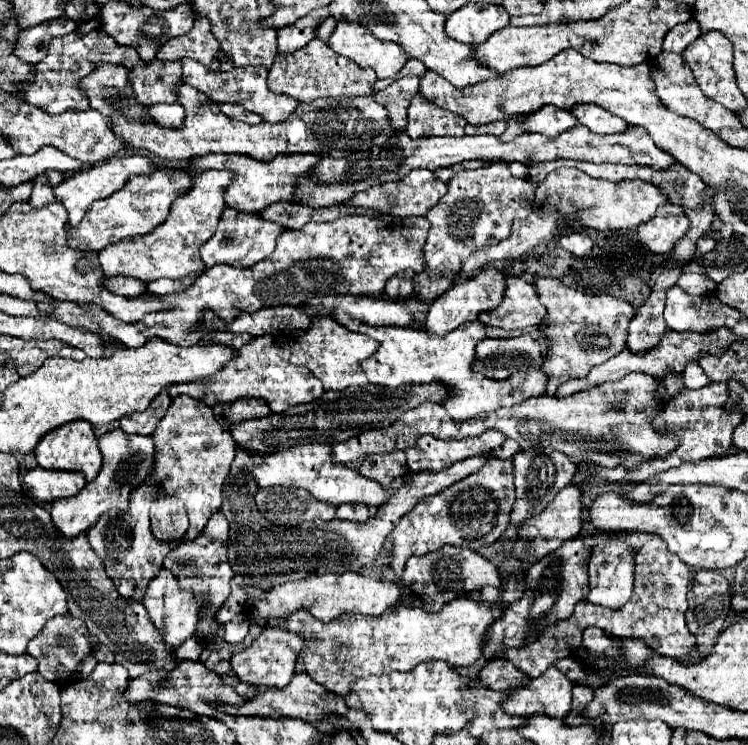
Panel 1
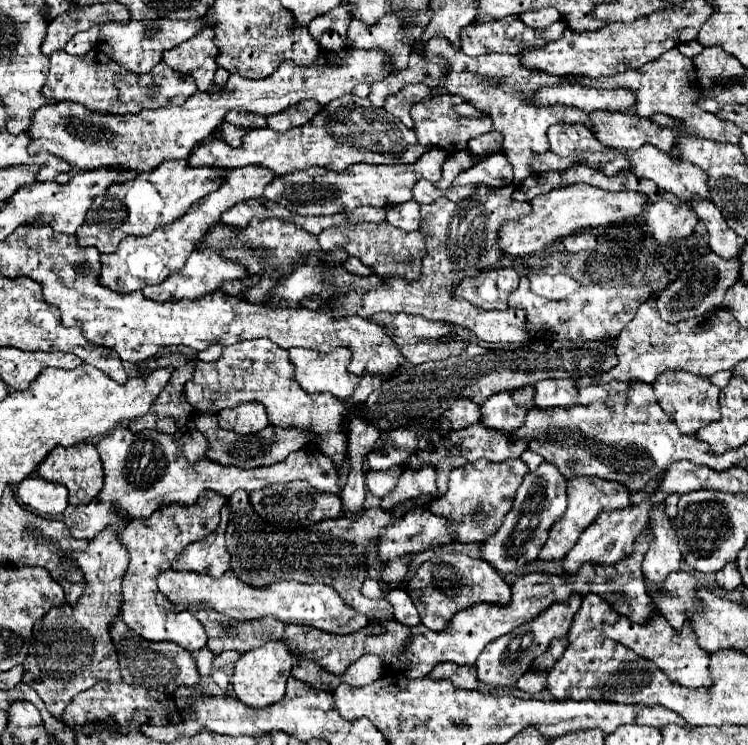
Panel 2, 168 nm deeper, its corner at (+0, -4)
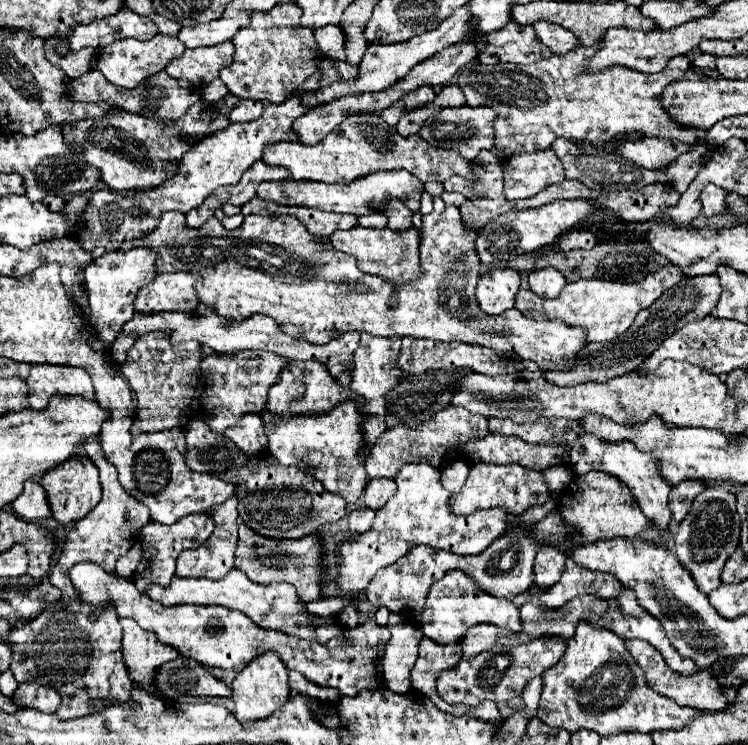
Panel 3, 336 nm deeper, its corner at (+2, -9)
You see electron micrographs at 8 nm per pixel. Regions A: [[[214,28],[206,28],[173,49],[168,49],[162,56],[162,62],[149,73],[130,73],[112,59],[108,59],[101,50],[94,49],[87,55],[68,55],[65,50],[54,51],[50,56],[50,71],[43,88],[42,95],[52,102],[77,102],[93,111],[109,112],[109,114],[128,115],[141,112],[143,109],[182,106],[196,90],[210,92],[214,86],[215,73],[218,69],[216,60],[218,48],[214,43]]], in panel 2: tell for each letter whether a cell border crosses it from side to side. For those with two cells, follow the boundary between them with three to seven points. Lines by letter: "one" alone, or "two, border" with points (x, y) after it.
A: two, border (162, 62), (164, 61), (173, 69), (188, 74), (195, 82), (196, 89)

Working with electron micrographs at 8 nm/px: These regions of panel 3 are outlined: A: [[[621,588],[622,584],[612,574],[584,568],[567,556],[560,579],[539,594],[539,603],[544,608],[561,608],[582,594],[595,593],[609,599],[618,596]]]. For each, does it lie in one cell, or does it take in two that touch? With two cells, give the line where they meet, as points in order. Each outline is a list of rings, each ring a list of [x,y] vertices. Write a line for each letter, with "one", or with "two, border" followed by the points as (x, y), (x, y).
A: one

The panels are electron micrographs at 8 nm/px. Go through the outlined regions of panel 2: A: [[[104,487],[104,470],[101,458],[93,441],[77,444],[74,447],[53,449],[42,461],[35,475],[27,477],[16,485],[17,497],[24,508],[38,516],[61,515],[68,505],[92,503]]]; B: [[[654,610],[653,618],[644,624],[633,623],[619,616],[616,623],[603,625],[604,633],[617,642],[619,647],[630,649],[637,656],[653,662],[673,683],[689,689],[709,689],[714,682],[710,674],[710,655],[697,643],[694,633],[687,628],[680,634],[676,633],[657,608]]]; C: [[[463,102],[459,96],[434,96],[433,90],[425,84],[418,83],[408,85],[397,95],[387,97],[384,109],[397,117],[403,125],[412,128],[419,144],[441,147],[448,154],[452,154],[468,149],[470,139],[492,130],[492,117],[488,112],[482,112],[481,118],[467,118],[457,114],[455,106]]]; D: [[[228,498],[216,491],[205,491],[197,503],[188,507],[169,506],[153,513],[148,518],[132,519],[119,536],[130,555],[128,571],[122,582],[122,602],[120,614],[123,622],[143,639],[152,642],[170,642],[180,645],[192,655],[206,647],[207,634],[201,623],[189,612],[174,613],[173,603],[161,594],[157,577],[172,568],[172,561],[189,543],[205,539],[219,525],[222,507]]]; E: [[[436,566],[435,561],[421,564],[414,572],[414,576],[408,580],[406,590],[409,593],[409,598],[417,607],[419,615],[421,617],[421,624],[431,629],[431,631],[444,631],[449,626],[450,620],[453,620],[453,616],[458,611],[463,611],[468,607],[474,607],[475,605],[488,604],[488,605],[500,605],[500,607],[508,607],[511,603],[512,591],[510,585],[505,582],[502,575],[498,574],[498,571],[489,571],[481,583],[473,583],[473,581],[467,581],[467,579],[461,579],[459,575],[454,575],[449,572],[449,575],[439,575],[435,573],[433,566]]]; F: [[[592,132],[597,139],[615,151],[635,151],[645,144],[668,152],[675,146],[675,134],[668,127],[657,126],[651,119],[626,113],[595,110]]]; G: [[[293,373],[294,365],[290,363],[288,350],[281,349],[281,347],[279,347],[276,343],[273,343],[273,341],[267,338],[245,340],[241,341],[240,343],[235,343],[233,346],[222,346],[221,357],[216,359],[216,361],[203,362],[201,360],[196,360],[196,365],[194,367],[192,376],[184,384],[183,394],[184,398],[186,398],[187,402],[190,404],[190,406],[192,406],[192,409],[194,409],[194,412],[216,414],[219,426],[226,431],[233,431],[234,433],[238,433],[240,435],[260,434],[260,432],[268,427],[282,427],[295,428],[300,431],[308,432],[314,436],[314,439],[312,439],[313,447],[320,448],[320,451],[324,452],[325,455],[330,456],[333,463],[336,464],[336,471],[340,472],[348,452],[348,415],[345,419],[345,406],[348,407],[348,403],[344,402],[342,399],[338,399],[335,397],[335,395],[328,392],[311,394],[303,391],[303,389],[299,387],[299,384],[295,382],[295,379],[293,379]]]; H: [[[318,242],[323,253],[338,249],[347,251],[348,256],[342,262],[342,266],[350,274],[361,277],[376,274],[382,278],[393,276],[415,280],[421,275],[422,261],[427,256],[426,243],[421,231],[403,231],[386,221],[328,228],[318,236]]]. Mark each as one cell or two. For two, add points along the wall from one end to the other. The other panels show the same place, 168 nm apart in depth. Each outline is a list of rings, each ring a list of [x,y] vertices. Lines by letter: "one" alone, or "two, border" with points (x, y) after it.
A: two, border (35, 475), (37, 474), (46, 480), (61, 484), (67, 491), (68, 504)
B: one
C: two, border (433, 96), (421, 99), (409, 110), (413, 121), (412, 128)
D: one
E: one
F: one
G: two, border (215, 413), (228, 407), (237, 406), (241, 402), (259, 402), (264, 407), (270, 426)
H: two, border (348, 255), (356, 256), (362, 262), (369, 265), (376, 273)

